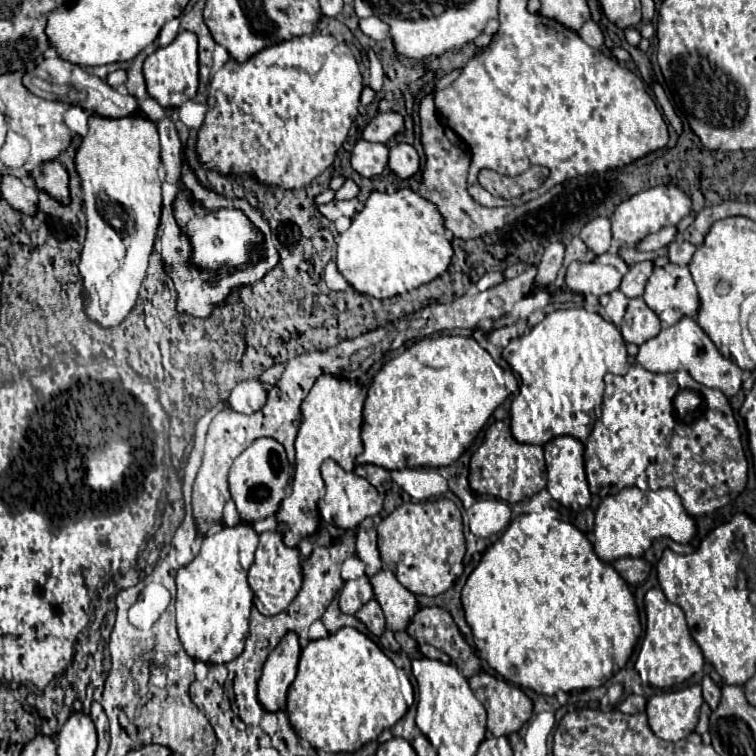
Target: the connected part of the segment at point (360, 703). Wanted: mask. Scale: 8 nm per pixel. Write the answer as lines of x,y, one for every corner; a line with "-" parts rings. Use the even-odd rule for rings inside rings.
342,627
326,639
310,641
302,649
296,679
288,689
286,713
296,735
308,741
310,747
330,753
352,753
362,745
376,741
384,729
394,727
394,723
407,713
408,706
414,703
415,690
405,671
394,665
370,637
354,627

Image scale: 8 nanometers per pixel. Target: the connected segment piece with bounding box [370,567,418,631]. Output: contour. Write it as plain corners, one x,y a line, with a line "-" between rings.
388,567
370,577
370,583
374,587
374,599
380,603
386,615
386,625
392,631
406,631
410,619
418,613
416,597
398,583
396,575

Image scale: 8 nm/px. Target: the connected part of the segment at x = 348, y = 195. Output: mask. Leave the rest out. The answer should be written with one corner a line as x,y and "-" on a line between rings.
346,181
334,195
334,199
354,199
358,195
358,185
354,181

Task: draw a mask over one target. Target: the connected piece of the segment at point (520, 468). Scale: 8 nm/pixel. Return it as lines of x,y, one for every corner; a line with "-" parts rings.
504,421
492,423
484,433
484,443
472,455
469,463
469,486
480,495
492,495
508,503
530,498
546,487
546,465
540,445
518,443

